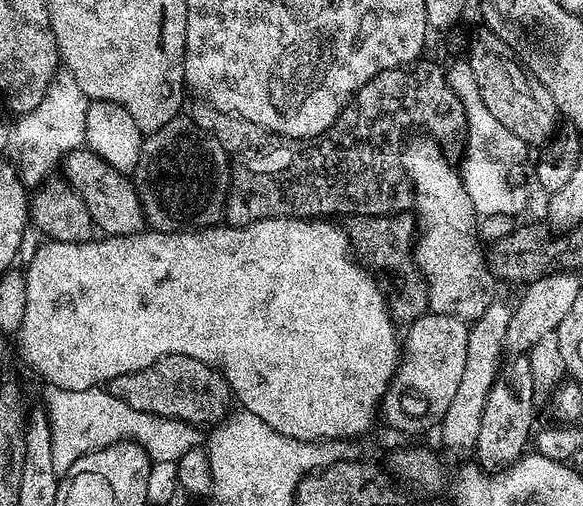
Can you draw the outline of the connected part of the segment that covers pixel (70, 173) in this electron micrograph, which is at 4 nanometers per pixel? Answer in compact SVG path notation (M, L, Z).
M79 147L66 153L60 161L60 173L67 184L78 192L80 199L84 199L95 226L103 234L131 237L134 233L143 232L140 199L133 180L127 174L116 171L116 167L108 167L108 163L104 163L104 159L97 157L89 147Z

